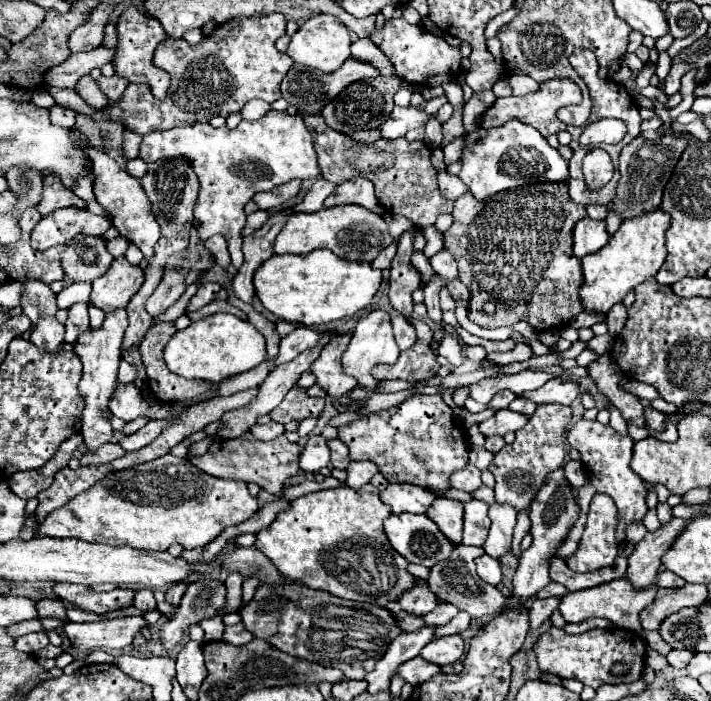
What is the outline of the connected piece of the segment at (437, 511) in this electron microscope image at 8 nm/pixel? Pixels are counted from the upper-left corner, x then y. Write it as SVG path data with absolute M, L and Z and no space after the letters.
M437 497L433 505L427 509L427 517L437 523L437 527L453 539L453 543L461 543L463 533L463 503L449 499L449 497Z

